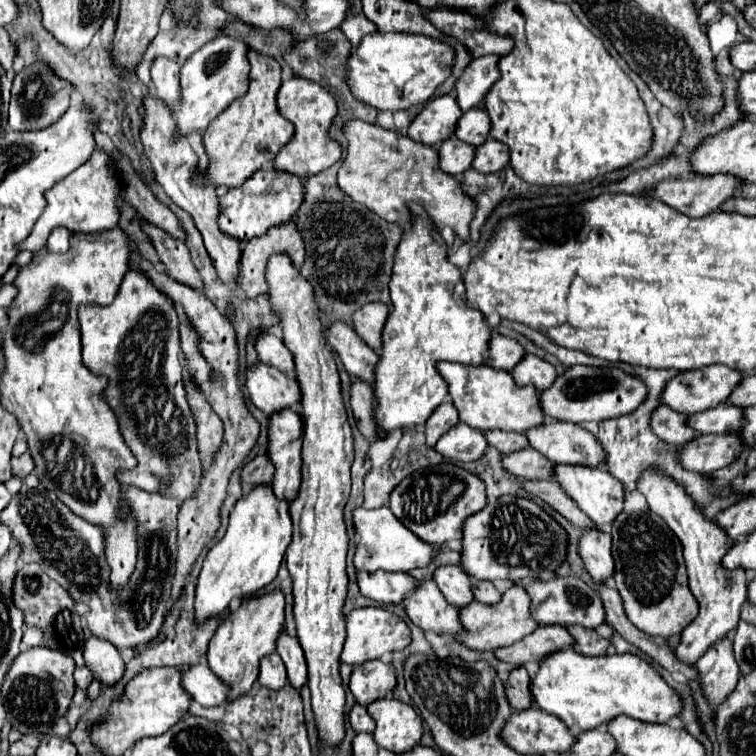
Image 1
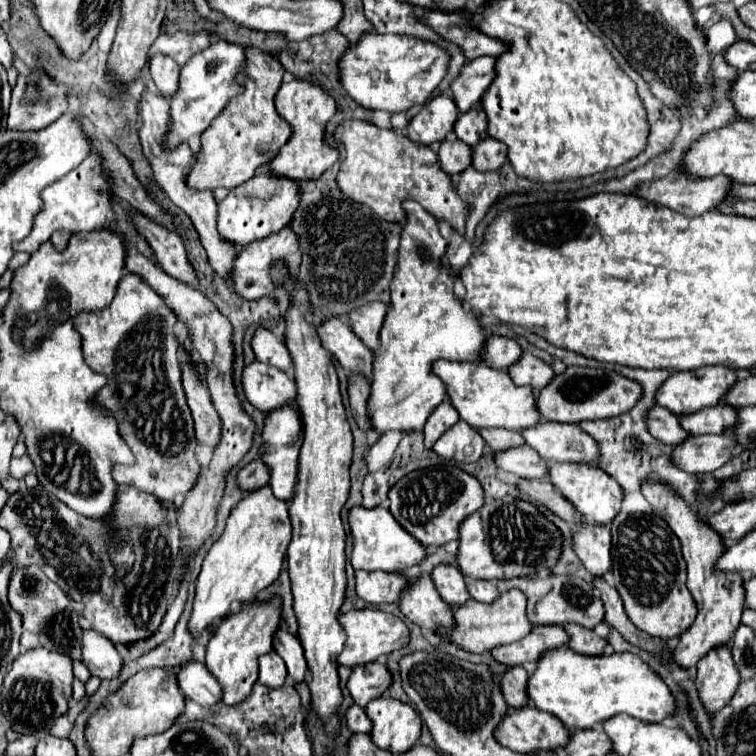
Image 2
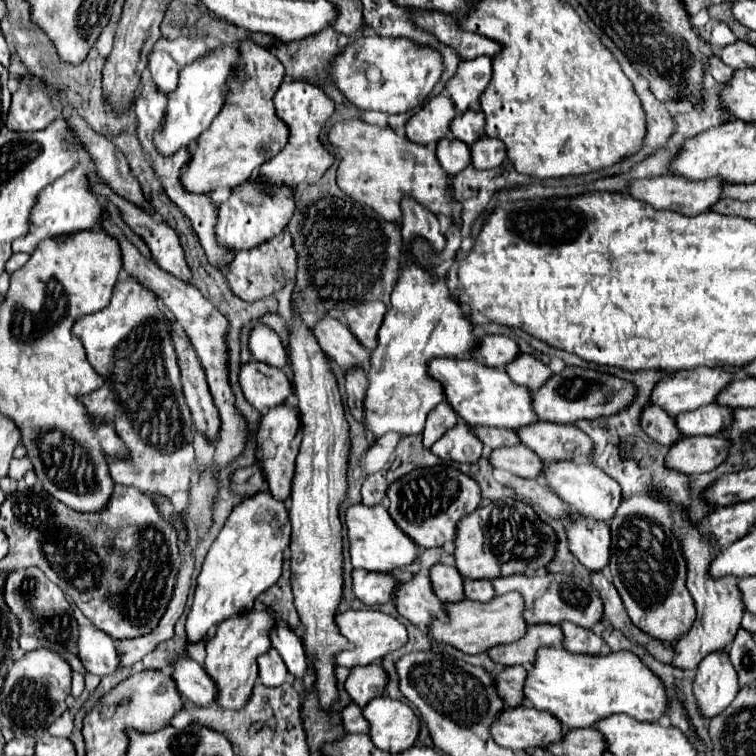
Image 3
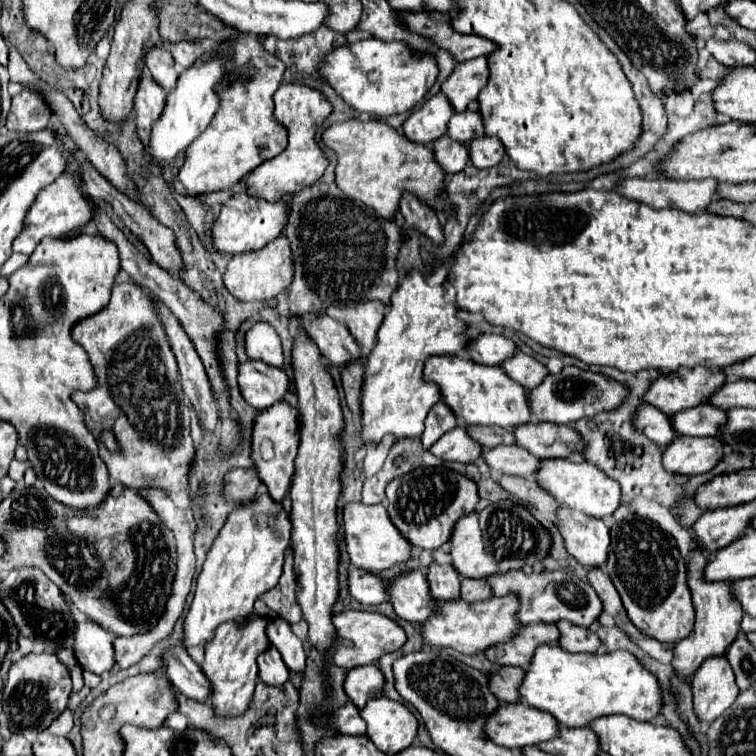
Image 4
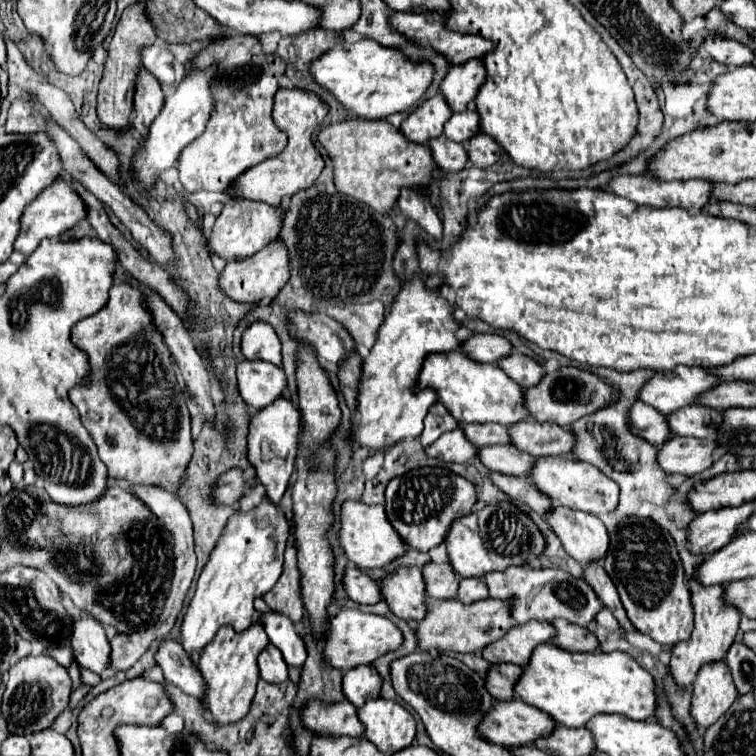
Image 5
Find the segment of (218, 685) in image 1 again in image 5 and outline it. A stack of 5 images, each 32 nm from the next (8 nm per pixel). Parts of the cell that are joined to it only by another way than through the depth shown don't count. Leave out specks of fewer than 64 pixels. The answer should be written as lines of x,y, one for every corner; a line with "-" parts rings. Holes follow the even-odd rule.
162,642
156,654
156,662
170,684
178,686
184,694
202,700
206,694
206,682
180,642

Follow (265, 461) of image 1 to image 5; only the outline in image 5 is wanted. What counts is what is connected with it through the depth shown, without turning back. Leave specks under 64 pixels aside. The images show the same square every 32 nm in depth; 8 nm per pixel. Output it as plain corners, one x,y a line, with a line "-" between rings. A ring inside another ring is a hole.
232,468
228,470
228,474
222,474
222,478
218,480
218,488
214,496
222,504
236,504
244,496
244,490
254,488
256,484
258,484
256,478
250,478
250,480
244,478
244,470

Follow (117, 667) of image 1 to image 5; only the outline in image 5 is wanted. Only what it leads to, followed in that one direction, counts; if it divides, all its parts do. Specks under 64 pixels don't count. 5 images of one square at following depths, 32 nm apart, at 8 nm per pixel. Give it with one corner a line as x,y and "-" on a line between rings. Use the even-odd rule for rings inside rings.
84,612
78,620
74,620
72,650
76,662
82,668
88,668
92,672
104,672
106,668
110,668
112,648
104,626

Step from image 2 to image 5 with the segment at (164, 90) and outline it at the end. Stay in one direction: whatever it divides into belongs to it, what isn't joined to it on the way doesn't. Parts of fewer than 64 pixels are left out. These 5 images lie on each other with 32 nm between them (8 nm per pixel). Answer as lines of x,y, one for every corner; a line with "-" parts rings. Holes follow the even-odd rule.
156,42
142,50
142,64
150,74
154,74
154,78
160,84
174,84
176,80
174,58
172,52
162,42

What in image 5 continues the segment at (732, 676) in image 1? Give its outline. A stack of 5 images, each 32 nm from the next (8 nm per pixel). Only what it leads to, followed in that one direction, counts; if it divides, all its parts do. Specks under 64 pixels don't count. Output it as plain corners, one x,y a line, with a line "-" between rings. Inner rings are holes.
724,660
710,662
700,668
692,684
692,716
698,726
710,726
716,722
736,700
738,690
734,686
730,668

